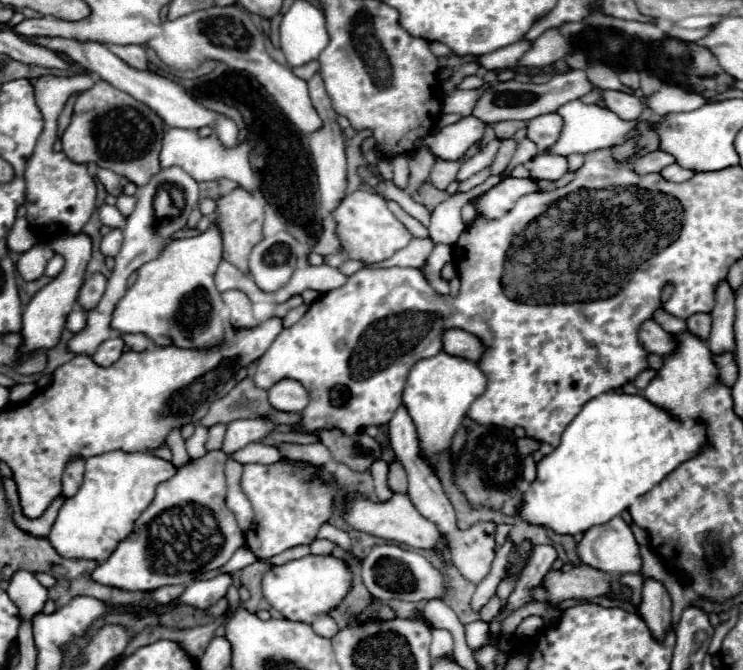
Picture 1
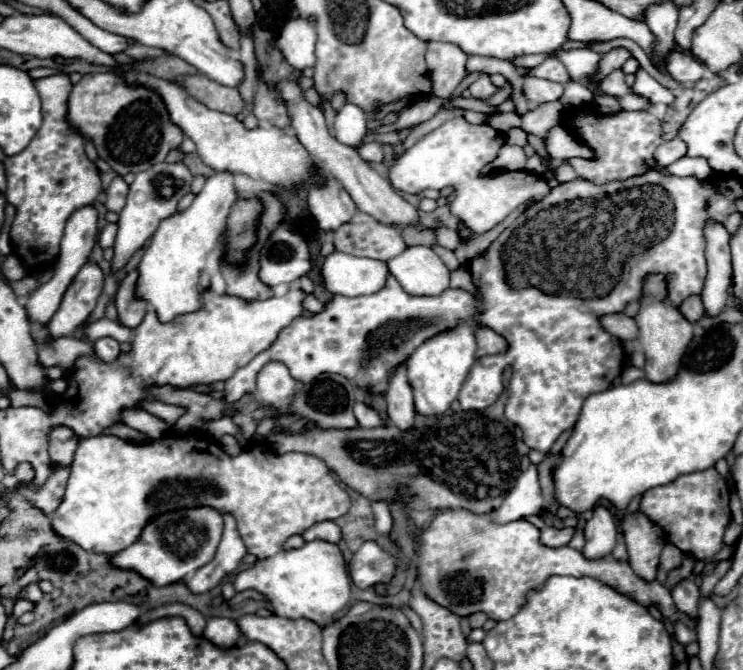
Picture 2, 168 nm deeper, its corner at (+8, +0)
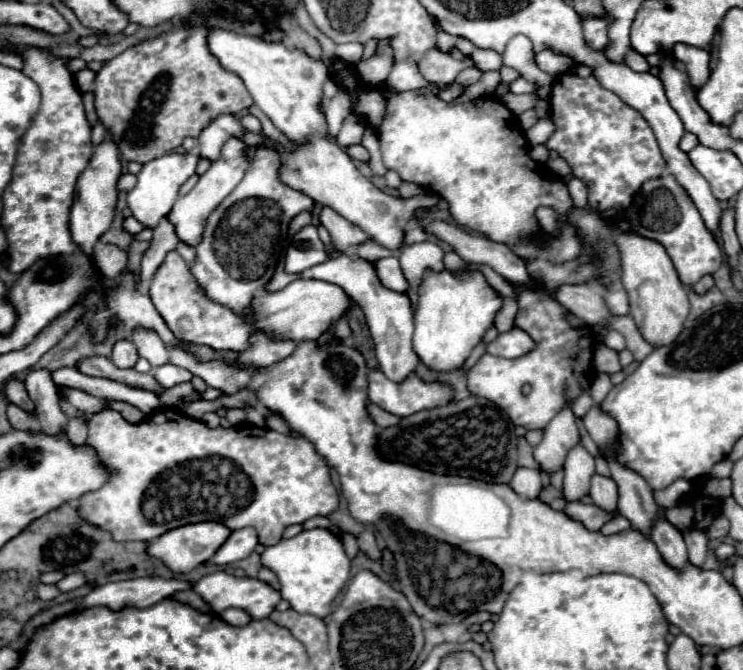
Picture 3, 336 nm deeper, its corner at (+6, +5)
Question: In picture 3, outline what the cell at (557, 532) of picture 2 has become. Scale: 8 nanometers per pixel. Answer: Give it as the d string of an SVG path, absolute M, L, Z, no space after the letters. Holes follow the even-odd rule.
M570 502L564 506L564 514L574 518L576 522L582 522L586 526L586 530L600 530L604 522L610 520L612 514L602 512L600 508L596 508L594 504L580 504L580 502Z

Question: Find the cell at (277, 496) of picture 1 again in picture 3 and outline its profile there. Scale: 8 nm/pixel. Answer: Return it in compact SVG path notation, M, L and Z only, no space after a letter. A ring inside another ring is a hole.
M162 408L158 410L156 414L152 414L148 420L140 422L140 424L128 424L116 410L106 410L106 412L100 412L100 414L94 414L88 422L88 440L86 444L96 452L96 456L100 458L100 462L108 468L110 472L110 478L104 482L102 488L90 492L90 494L84 494L78 502L78 514L82 514L82 518L86 518L86 522L94 522L94 526L102 526L102 530L110 530L112 538L116 542L128 542L128 540L154 540L158 538L160 534L172 530L172 528L178 528L178 526L184 526L184 524L192 524L192 522L206 522L206 520L212 520L212 522L222 522L224 526L228 526L230 530L238 530L238 528L254 528L258 532L258 540L260 544L264 546L274 546L282 540L282 530L286 530L288 526L292 524L302 524L306 522L308 518L314 518L314 516L328 516L332 512L338 510L338 504L340 504L340 496L338 496L338 490L334 488L332 480L330 480L330 466L328 462L314 450L314 444L308 442L306 438L292 438L292 436L286 436L286 434L278 434L274 430L268 430L268 428L258 428L258 426L236 426L236 428L230 428L230 430L224 430L224 428L208 428L204 422L200 420L194 420L194 418L188 418L186 414L180 414L180 410L176 408ZM220 470L232 470L230 476L222 478L220 476Z

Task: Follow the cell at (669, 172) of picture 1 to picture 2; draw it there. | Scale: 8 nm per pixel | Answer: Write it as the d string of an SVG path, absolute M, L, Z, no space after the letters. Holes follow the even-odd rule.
M682 157L676 163L666 167L670 175L678 175L678 177L696 177L700 181L706 179L716 179L720 177L720 173L716 169L710 167L708 159L704 157Z

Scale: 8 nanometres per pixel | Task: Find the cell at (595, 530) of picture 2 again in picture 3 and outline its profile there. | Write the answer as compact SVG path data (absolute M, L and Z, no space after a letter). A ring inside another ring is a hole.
M594 474L592 484L590 484L590 498L592 498L592 504L598 506L600 510L606 510L606 512L616 510L618 490L616 490L614 480Z

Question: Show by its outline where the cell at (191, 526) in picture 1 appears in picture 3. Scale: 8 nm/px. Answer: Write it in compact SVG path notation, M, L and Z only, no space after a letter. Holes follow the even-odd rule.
M198 522L198 524L186 524L174 530L168 530L166 534L162 534L162 538L154 538L148 542L146 554L150 554L152 558L158 558L170 572L174 574L186 574L192 568L196 568L198 564L208 562L216 550L224 544L224 540L230 536L230 530L226 526L222 526L220 522Z

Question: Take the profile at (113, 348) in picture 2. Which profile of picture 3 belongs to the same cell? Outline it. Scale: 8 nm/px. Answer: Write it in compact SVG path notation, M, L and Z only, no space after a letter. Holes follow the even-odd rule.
M118 340L112 348L110 358L118 368L132 368L138 360L138 352L136 352L136 346L130 340Z

